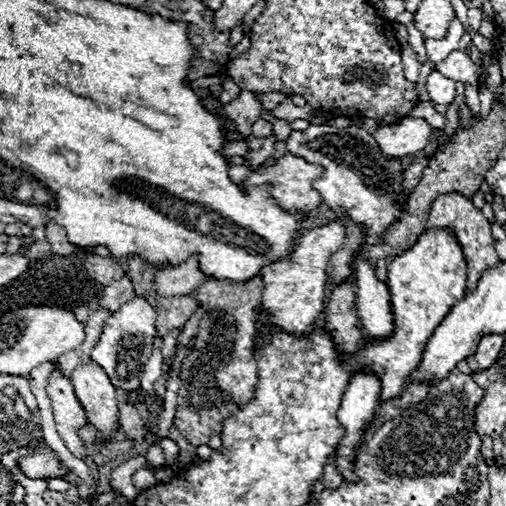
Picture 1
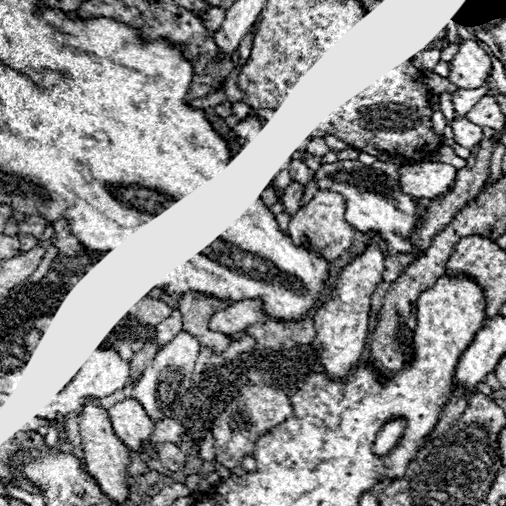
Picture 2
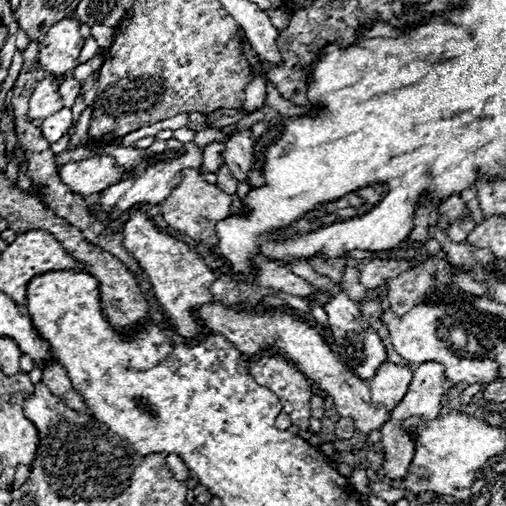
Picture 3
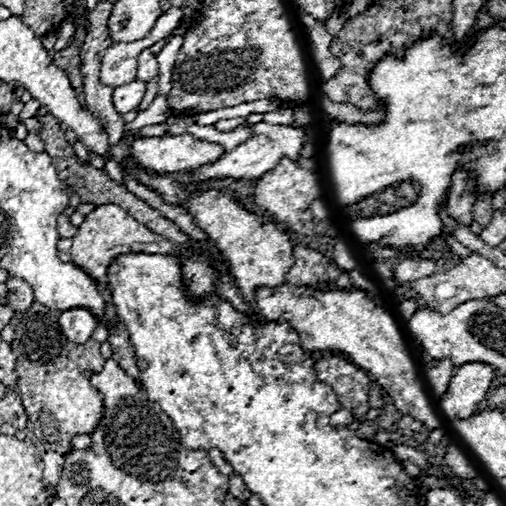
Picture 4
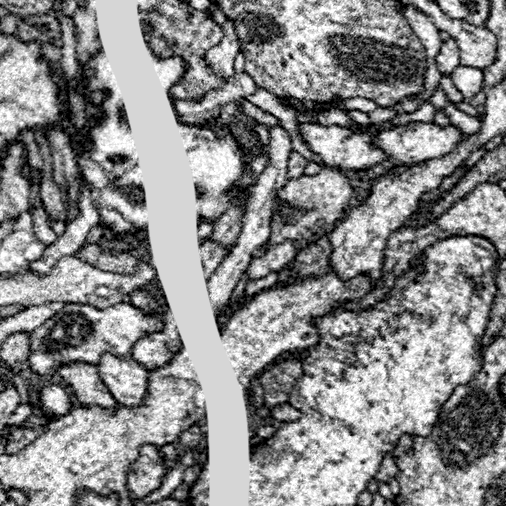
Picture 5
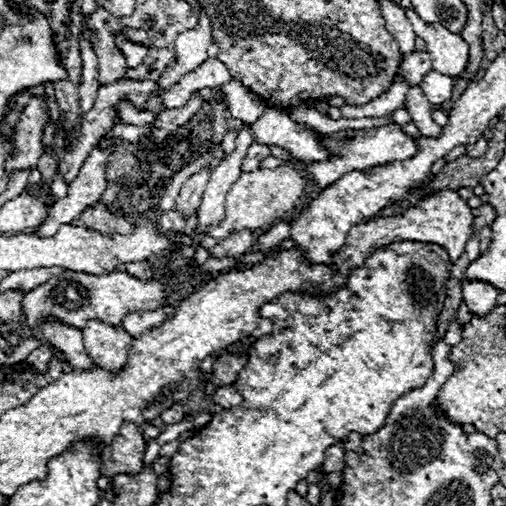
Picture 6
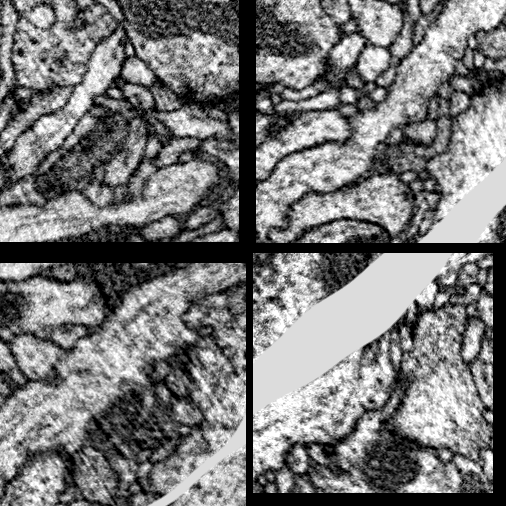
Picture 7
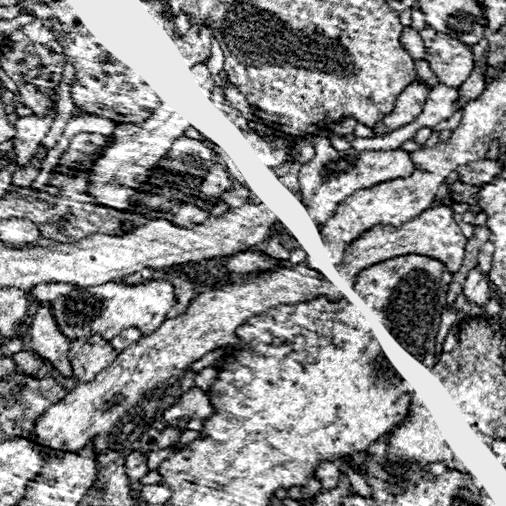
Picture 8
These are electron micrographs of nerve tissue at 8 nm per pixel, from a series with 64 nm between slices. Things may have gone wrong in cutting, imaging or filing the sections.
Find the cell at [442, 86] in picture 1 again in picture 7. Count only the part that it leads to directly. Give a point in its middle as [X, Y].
[372, 62]

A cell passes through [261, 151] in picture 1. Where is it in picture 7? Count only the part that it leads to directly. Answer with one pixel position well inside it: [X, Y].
[170, 154]

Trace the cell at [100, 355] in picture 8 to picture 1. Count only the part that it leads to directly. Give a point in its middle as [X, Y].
[94, 391]

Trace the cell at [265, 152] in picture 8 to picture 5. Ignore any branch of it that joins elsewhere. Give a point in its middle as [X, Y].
[339, 148]

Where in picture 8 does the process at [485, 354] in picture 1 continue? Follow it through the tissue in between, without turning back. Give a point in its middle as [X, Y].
[477, 288]

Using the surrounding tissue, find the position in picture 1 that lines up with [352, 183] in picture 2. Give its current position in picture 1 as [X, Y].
[321, 155]

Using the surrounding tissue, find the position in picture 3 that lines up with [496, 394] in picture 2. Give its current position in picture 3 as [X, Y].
[20, 383]

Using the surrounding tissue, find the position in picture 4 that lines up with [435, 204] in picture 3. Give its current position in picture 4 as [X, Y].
[469, 213]

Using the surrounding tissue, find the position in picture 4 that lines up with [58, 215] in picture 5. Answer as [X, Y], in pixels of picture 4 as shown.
[475, 212]

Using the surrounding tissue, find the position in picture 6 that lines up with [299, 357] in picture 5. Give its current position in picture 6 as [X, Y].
[250, 345]

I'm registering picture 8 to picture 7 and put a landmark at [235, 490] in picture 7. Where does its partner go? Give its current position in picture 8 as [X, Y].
[242, 486]

